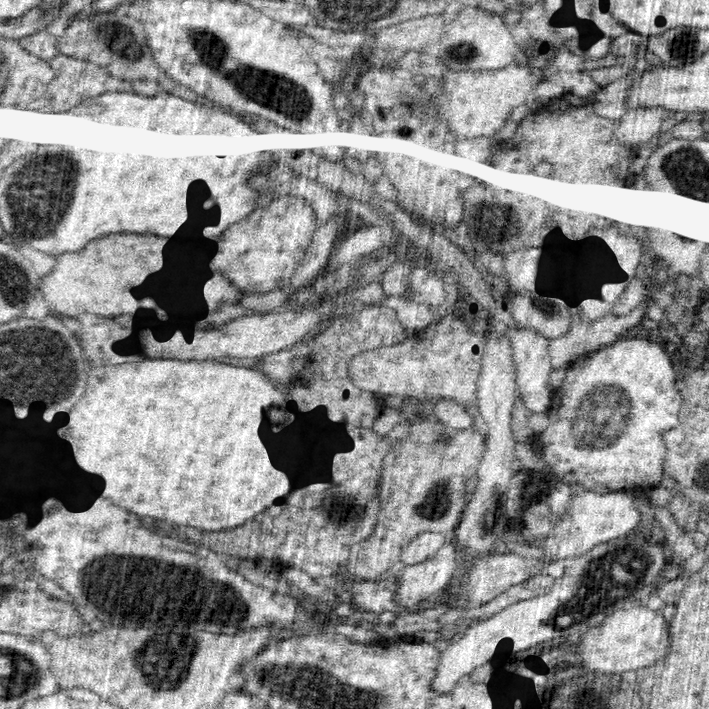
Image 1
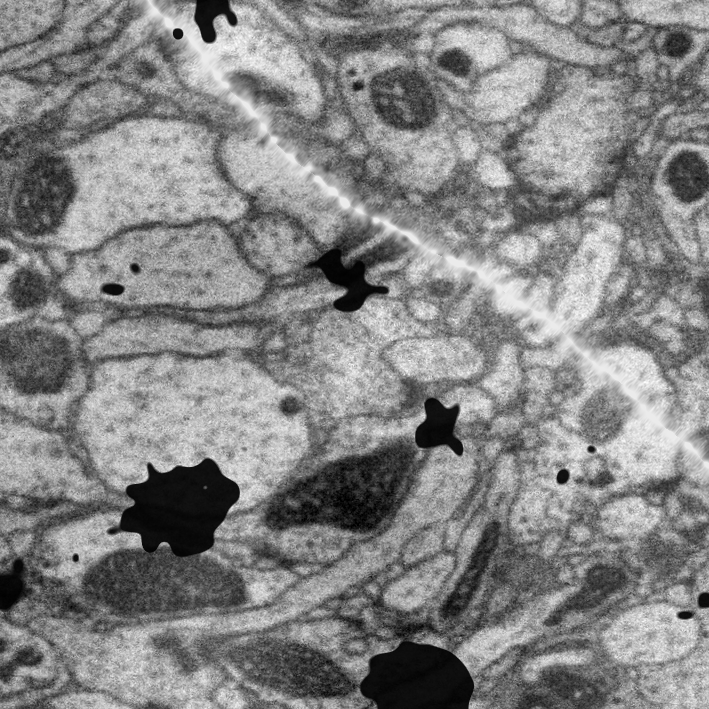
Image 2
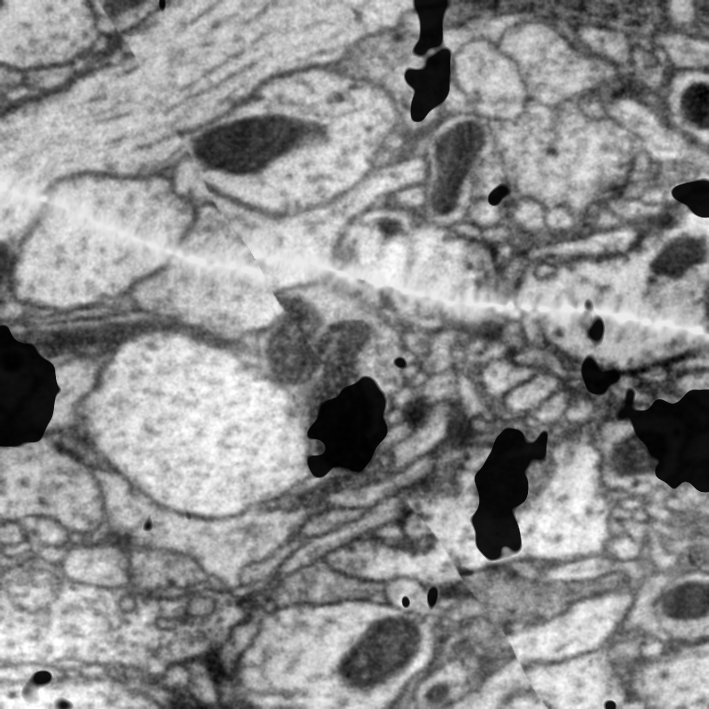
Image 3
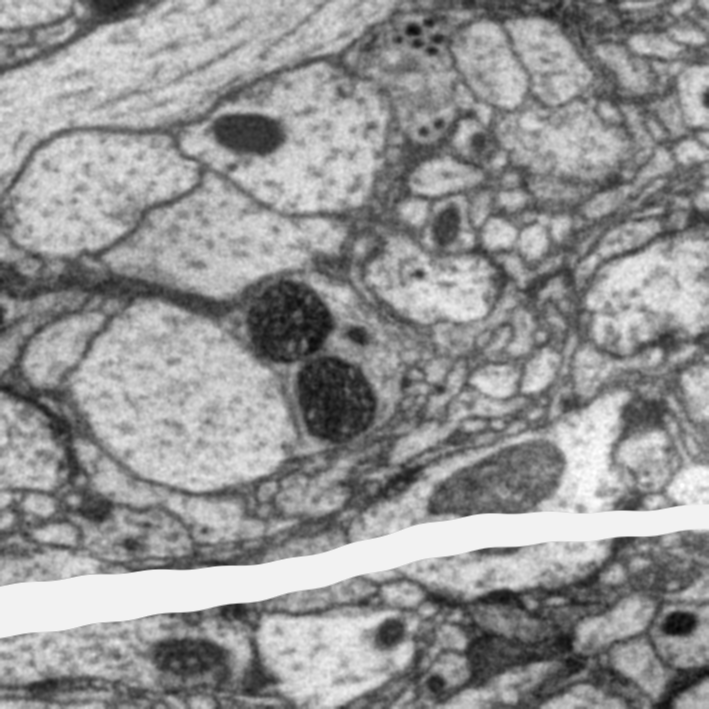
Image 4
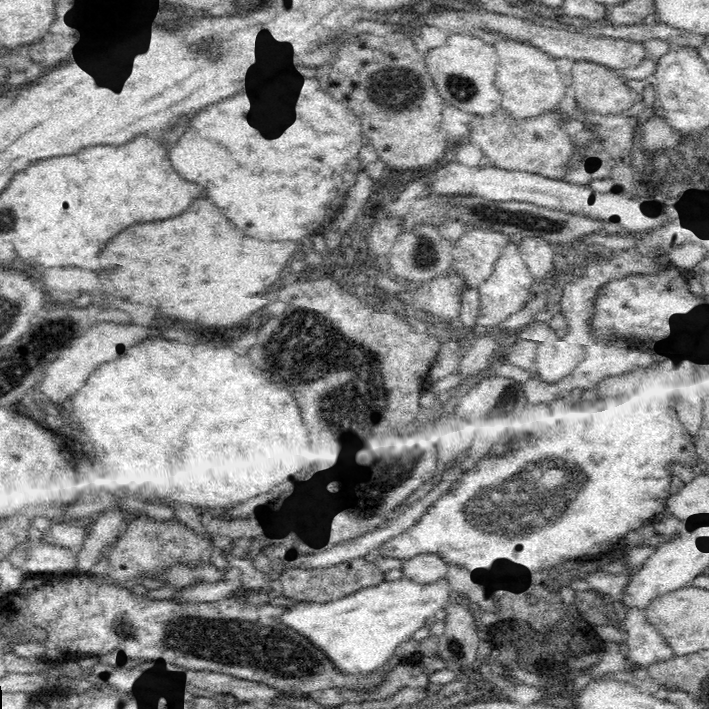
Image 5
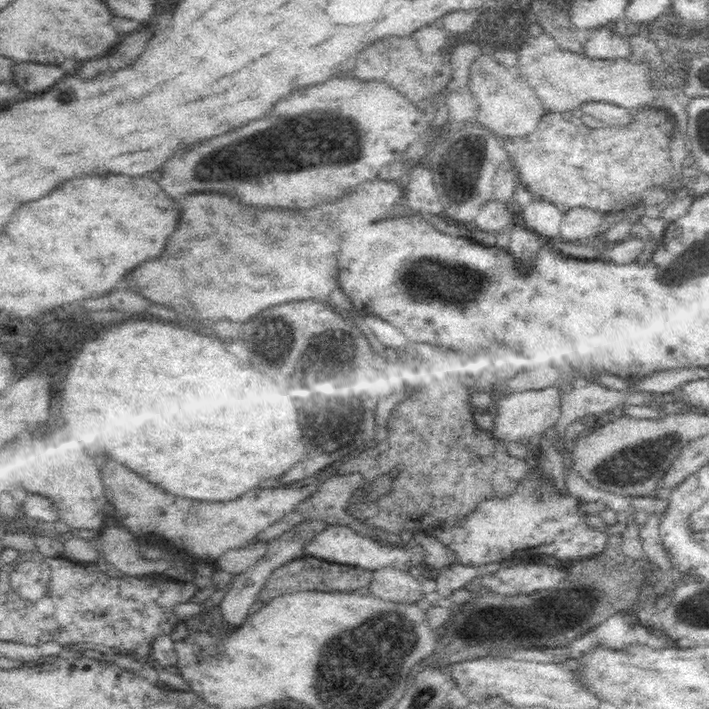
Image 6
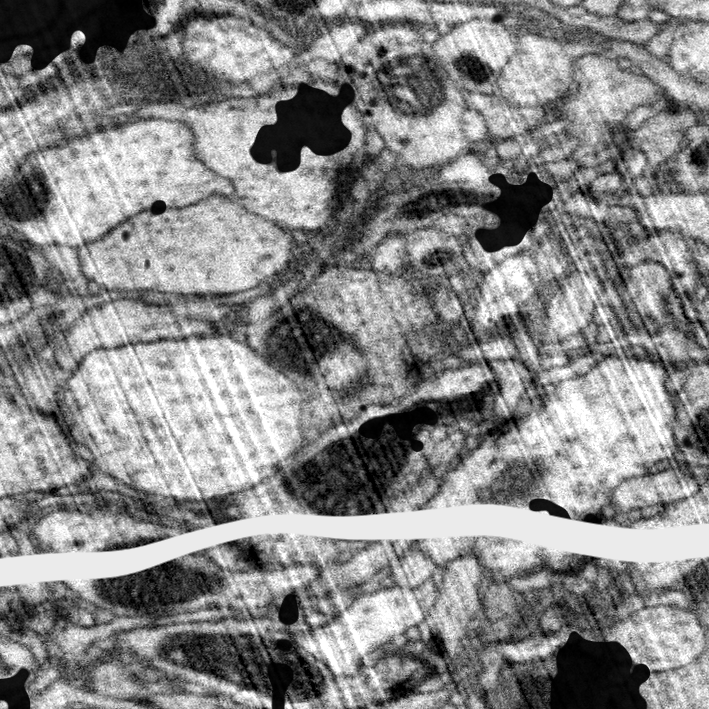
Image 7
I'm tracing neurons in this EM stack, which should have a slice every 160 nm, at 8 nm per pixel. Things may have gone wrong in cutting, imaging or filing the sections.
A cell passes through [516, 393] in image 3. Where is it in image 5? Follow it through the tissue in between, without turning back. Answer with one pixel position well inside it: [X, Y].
[560, 352]

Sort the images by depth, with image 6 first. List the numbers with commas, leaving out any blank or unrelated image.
6, 3, 4, 5, 7, 2, 1

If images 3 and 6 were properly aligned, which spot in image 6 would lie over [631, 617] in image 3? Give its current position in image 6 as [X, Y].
[636, 623]

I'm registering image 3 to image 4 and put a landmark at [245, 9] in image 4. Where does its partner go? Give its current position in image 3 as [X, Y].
[233, 14]

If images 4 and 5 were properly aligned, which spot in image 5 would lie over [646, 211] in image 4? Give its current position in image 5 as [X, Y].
[630, 228]

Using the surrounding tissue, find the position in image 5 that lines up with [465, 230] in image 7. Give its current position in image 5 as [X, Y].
[448, 245]

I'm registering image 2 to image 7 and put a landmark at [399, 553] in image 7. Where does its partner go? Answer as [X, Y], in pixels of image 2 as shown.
[405, 545]

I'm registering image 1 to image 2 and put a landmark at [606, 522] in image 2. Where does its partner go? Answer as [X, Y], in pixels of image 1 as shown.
[597, 526]

